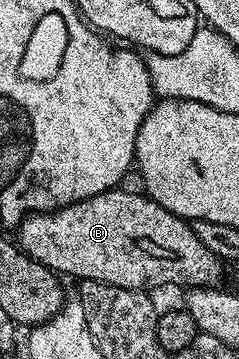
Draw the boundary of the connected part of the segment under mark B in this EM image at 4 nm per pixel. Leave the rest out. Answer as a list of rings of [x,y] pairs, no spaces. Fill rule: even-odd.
[[[126,187],[109,189],[83,201],[66,205],[52,213],[31,213],[16,226],[16,244],[33,261],[39,261],[53,273],[78,277],[79,282],[99,281],[112,287],[155,291],[165,285],[185,287],[214,287],[222,277],[223,262],[196,239],[191,222],[172,215],[145,192],[129,193]]]

